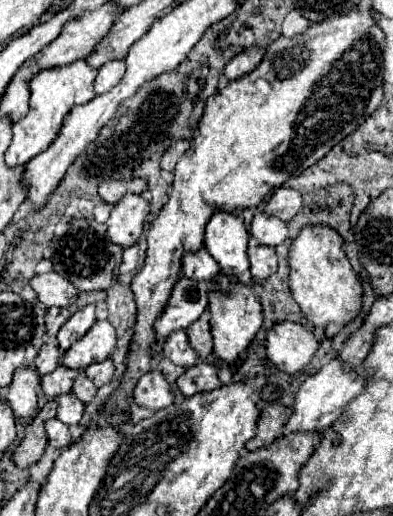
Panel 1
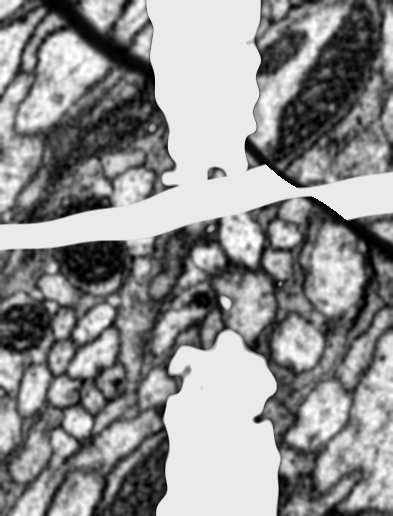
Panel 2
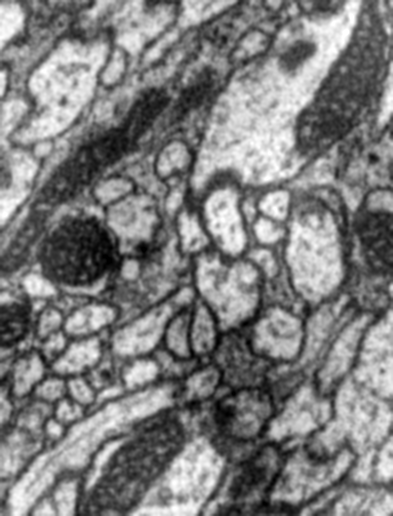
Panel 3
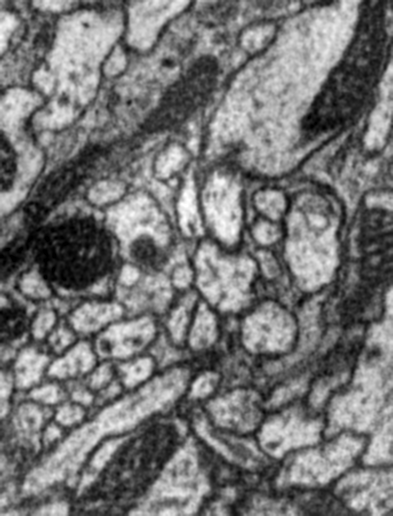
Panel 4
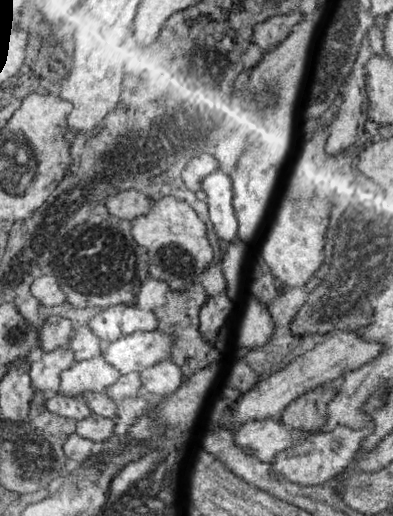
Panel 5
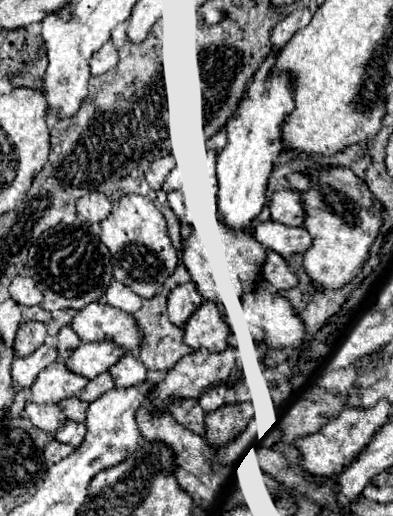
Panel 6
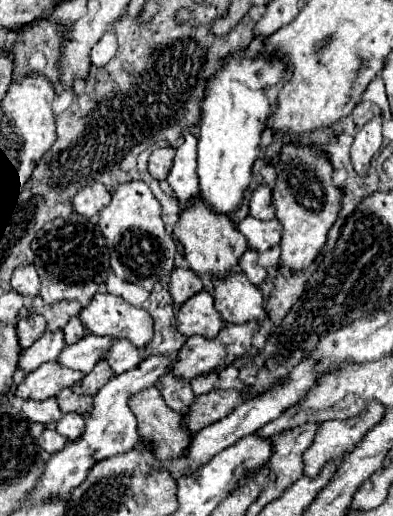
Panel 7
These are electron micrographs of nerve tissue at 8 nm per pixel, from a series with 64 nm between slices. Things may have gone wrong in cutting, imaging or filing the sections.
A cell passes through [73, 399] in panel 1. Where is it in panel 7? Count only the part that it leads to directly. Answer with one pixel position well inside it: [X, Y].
[72, 425]

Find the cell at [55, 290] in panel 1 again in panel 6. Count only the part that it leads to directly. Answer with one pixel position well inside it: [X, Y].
[23, 290]

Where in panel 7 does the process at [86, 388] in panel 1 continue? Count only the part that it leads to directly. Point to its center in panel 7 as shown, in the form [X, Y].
[70, 402]

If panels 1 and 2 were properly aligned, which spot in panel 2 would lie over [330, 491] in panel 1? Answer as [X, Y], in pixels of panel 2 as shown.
[340, 505]

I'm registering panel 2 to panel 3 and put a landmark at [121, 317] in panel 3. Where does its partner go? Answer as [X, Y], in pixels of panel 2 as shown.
[131, 318]

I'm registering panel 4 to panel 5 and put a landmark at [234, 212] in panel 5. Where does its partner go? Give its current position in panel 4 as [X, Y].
[200, 201]

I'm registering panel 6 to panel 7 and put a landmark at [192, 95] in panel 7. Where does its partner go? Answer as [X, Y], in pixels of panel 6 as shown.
[218, 97]

